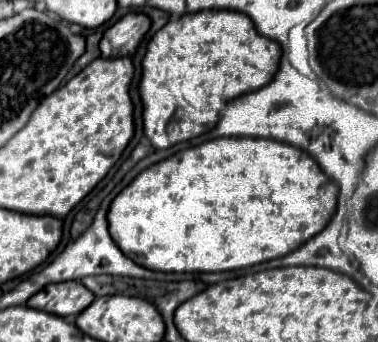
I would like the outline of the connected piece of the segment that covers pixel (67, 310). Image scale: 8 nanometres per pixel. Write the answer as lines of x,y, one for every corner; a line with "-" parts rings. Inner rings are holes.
59,282
33,294
27,300
27,306
55,316
69,316
83,312
93,300
95,296
81,282

